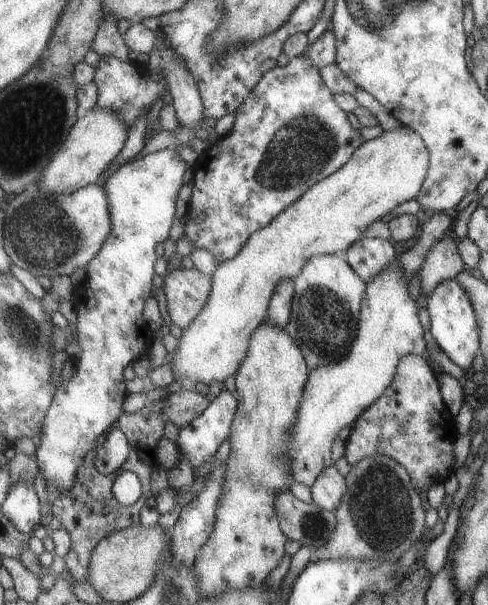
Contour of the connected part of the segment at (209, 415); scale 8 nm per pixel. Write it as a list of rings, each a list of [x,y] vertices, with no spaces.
[[[223,388],[221,396],[215,398],[209,408],[187,428],[181,430],[179,444],[181,454],[191,460],[193,468],[205,466],[213,460],[213,454],[225,440],[231,440],[233,422],[239,410],[239,398]]]

